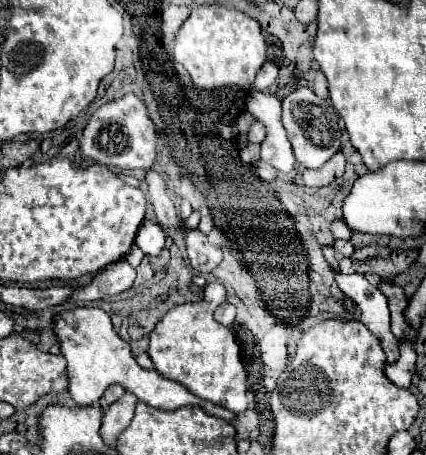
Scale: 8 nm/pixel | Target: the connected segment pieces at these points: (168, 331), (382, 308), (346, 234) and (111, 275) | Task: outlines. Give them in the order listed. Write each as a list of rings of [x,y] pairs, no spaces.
[[[210,282],[206,286],[206,296],[202,302],[182,304],[170,310],[152,330],[148,356],[154,362],[154,370],[160,376],[176,380],[190,394],[208,400],[212,404],[224,406],[234,414],[246,410],[246,372],[240,360],[240,346],[234,334],[214,320],[214,310],[226,302],[226,288],[220,282]]]
[[[334,270],[334,280],[338,288],[354,300],[360,308],[360,322],[380,340],[380,346],[388,358],[388,364],[394,364],[400,356],[398,340],[390,332],[390,312],[386,296],[376,288],[362,274],[342,274]]]
[[[336,220],[336,222],[332,222],[330,224],[330,232],[332,232],[332,236],[338,240],[338,238],[346,238],[346,240],[350,240],[350,236],[352,236],[352,230],[342,222],[342,220]]]
[[[118,260],[106,266],[106,270],[98,274],[90,286],[76,292],[72,300],[98,300],[98,298],[116,296],[128,290],[134,284],[134,278],[136,278],[136,270],[126,260]]]

